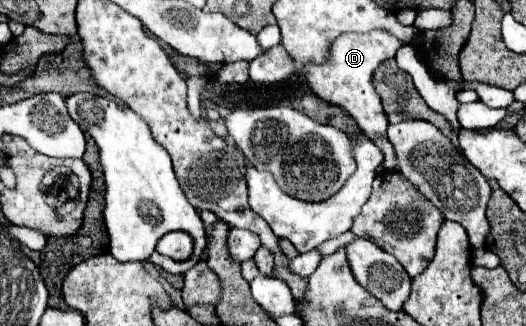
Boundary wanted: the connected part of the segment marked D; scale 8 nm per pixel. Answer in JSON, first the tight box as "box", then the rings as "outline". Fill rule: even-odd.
{"box":[298,30,402,170],"outline":[[[370,30],[366,34],[342,34],[332,42],[330,56],[324,64],[304,62],[298,68],[298,76],[302,76],[306,80],[312,94],[316,94],[320,100],[340,106],[344,112],[348,112],[354,118],[354,122],[358,124],[358,128],[384,152],[386,170],[396,168],[396,154],[386,136],[388,120],[382,110],[380,96],[372,88],[372,76],[382,62],[394,58],[394,54],[400,46],[402,46],[402,42],[386,30]]]}

